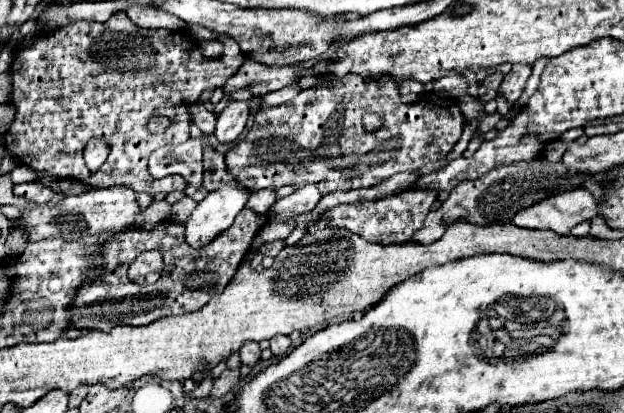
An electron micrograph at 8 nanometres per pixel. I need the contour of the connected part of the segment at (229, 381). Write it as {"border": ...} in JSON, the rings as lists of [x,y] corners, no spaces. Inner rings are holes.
{"border":[[[235,368],[235,370],[225,370],[219,378],[215,378],[215,384],[213,384],[213,390],[211,390],[211,396],[223,396],[223,394],[227,394],[233,386],[239,386],[241,384],[241,372],[239,372],[239,368]]]}

